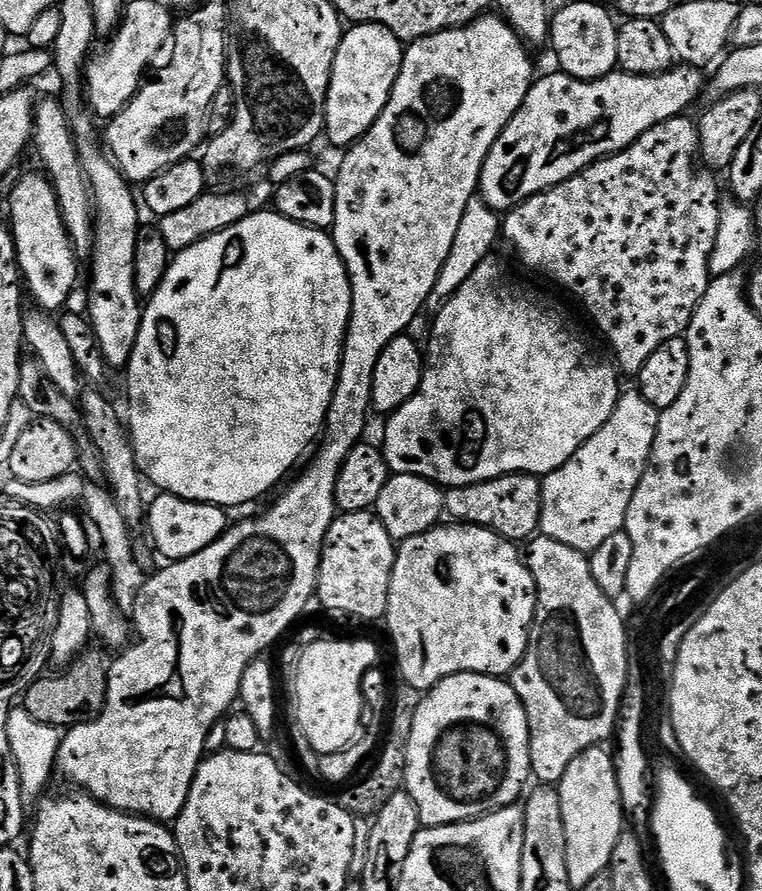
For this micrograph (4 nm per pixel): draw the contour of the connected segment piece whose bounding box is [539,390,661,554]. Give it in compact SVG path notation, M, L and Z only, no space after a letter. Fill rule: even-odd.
M639 390L625 391L614 406L614 414L558 470L543 477L539 535L554 538L562 546L590 554L624 526L626 510L634 490L648 468L654 438L658 434L661 409L650 406Z

